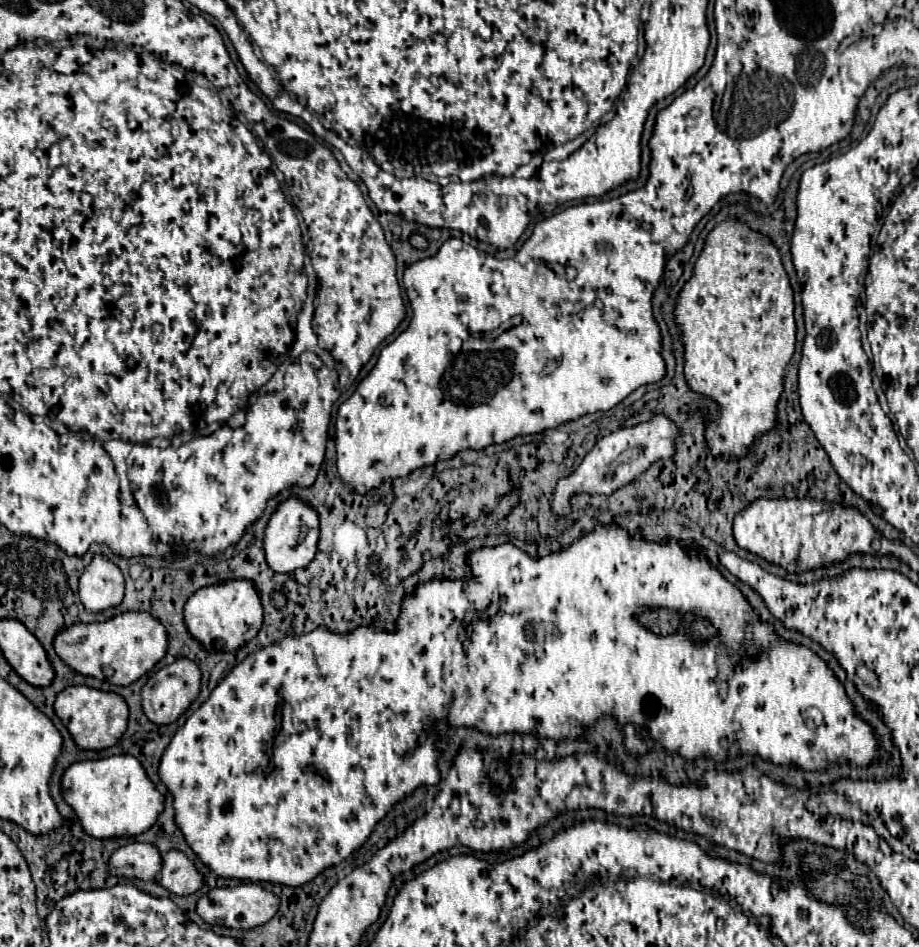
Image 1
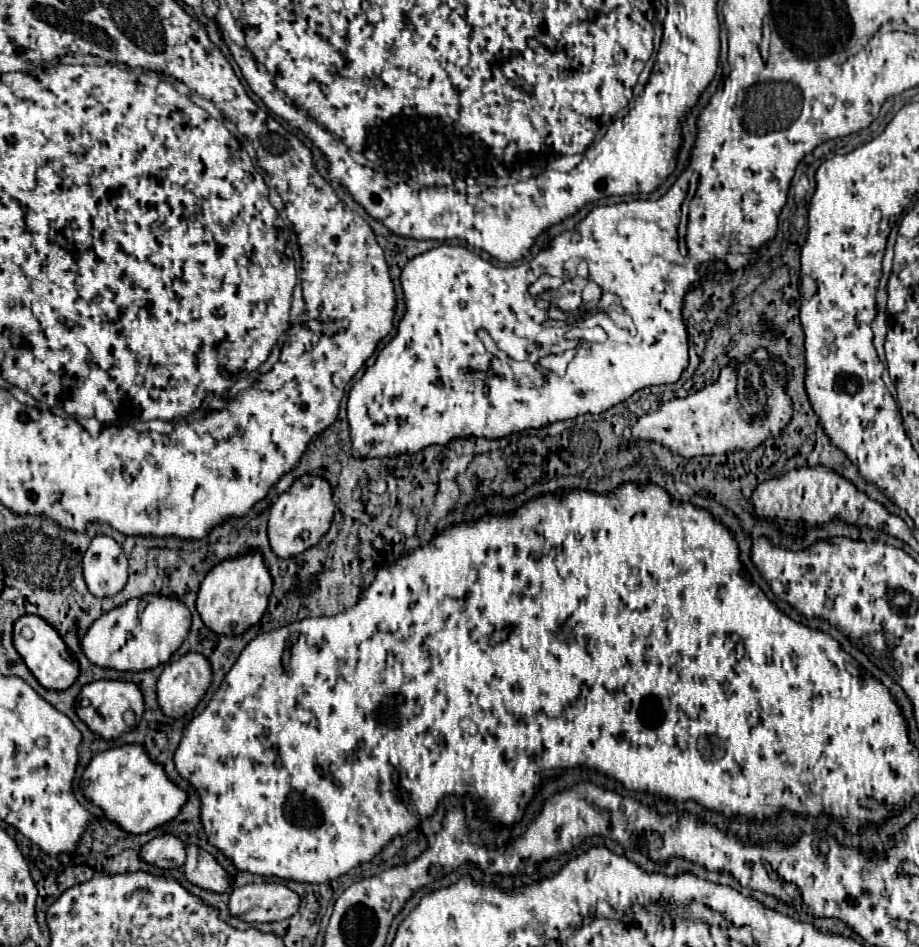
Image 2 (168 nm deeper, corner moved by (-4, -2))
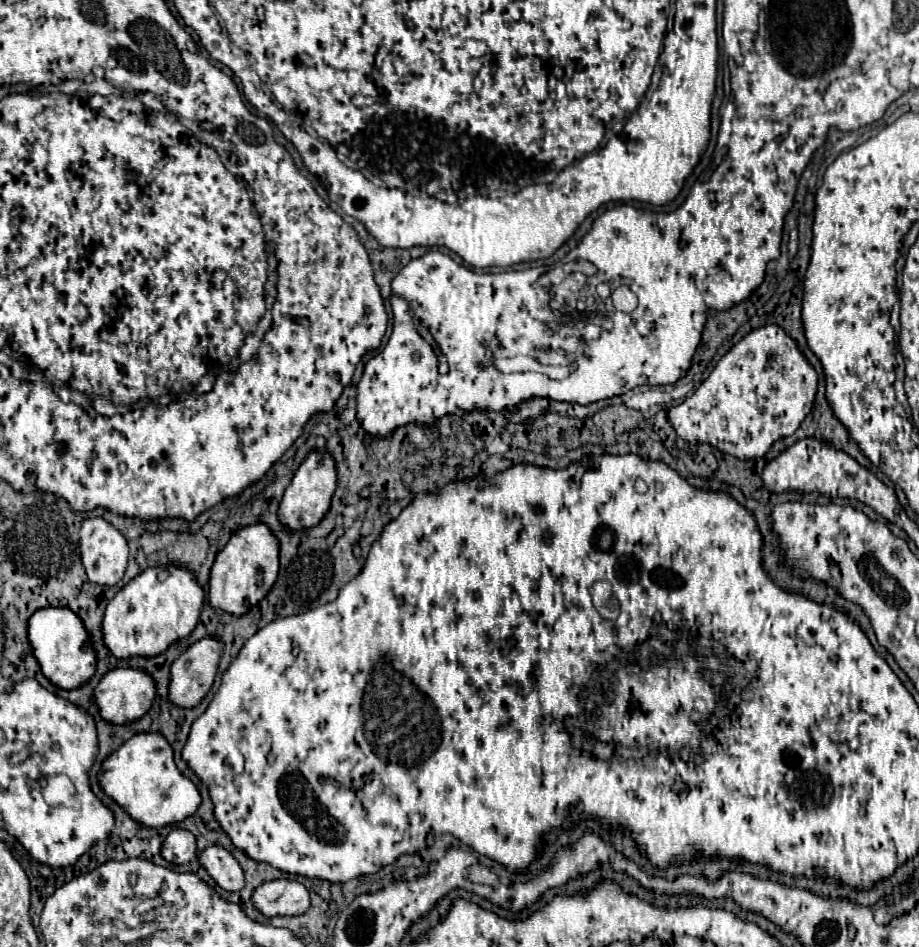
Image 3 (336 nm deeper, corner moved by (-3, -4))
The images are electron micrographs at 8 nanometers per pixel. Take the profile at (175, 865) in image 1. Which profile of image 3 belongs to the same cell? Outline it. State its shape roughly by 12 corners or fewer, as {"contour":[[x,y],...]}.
{"contour":[[222,847],[198,853],[200,865],[224,891],[240,891],[244,873]]}

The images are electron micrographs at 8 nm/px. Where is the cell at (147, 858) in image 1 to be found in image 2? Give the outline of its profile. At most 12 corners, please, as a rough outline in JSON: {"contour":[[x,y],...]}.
{"contour":[[161,835],[141,849],[141,857],[161,869],[185,863],[185,843]]}

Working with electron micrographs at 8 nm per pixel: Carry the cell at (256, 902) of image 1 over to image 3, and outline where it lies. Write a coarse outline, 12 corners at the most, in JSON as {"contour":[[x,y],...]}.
{"contour":[[276,879],[254,889],[250,901],[264,917],[302,915],[306,887]]}

